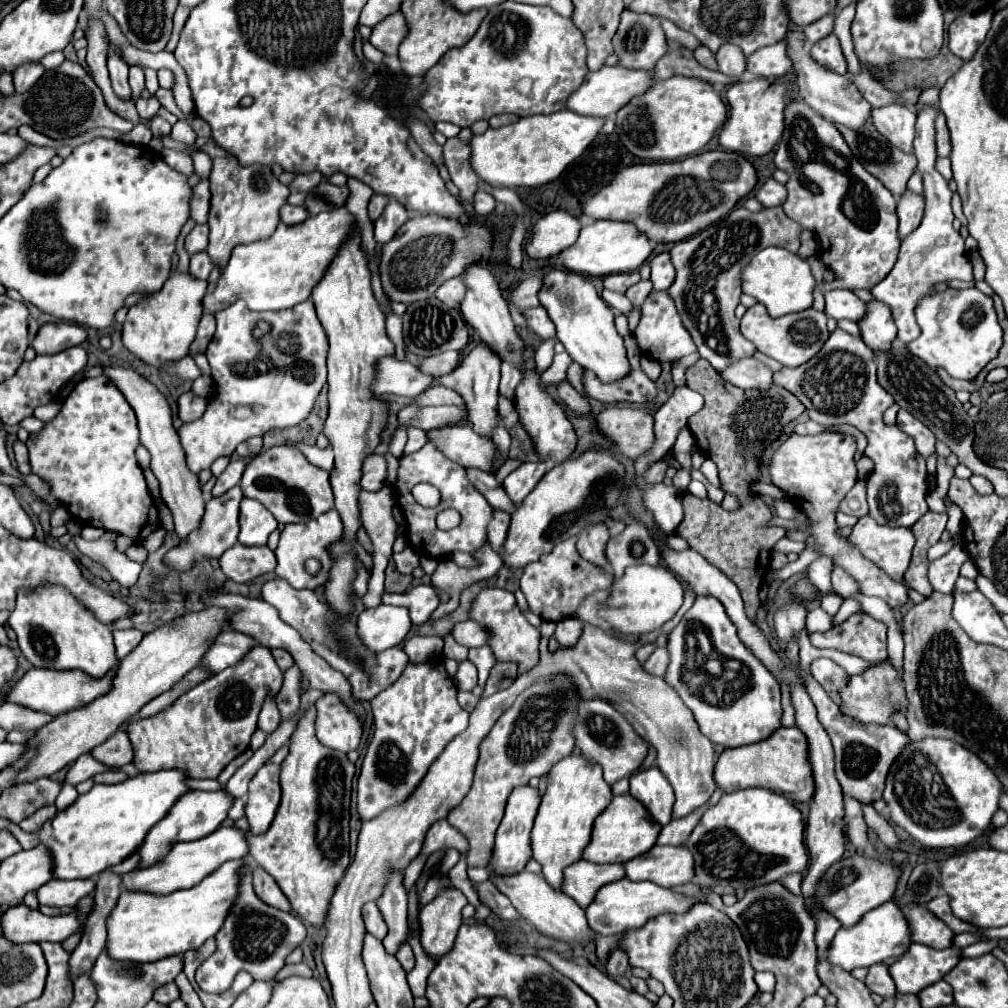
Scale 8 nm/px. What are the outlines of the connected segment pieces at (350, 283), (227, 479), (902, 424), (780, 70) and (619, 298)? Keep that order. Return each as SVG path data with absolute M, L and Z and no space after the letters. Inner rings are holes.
M353 229L345 243L341 243L323 279L313 287L311 299L329 341L329 417L325 421L323 433L329 437L335 451L335 471L331 473L331 487L335 493L335 509L339 511L345 525L343 541L331 547L331 553L335 555L335 565L331 569L325 595L335 611L339 601L339 611L343 615L349 615L353 611L351 581L355 579L355 553L351 549L351 539L355 539L355 533L361 525L357 509L357 495L361 491L361 463L377 447L379 435L387 421L387 405L375 399L375 395L369 391L369 385L373 381L371 375L375 361L383 355L393 355L395 351L395 345L385 333L385 315L381 313L379 303L375 301L371 291L367 255L361 247L361 233L357 229Z
M233 459L233 461L227 465L227 469L217 477L217 483L215 483L213 491L211 491L213 497L219 497L219 495L227 493L231 487L239 485L243 471L245 471L245 461L243 461L243 459Z
M899 409L897 427L915 441L915 447L917 447L919 455L931 457L935 453L935 435L919 419L915 419L909 411Z
M787 39L771 47L761 47L747 57L747 71L761 77L783 77L791 71L793 63L787 55Z
M603 289L601 297L603 297L603 299L609 303L609 307L613 307L613 309L621 311L623 315L631 313L631 309L633 309L631 301L629 301L625 295L621 295L621 293L615 293L615 291L609 291L609 289Z

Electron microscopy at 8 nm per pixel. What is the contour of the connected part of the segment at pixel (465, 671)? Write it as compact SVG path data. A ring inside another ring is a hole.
M463 661L459 665L459 671L453 677L453 681L455 681L455 687L457 689L471 691L477 685L477 669L475 669L475 665L471 661Z

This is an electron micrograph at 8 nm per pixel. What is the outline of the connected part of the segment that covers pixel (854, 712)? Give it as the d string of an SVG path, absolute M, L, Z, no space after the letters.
M885 659L883 663L869 667L861 675L851 675L845 687L839 691L839 695L841 695L839 711L843 711L843 715L851 719L857 719L863 725L867 723L895 725L893 715L897 711L907 711L907 693L905 693L903 681L899 679L899 671L891 659Z

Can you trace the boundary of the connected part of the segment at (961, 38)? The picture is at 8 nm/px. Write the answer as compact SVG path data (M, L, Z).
M993 9L979 11L975 15L961 15L949 25L949 49L961 57L971 59L975 49L985 41L985 35L991 27Z

